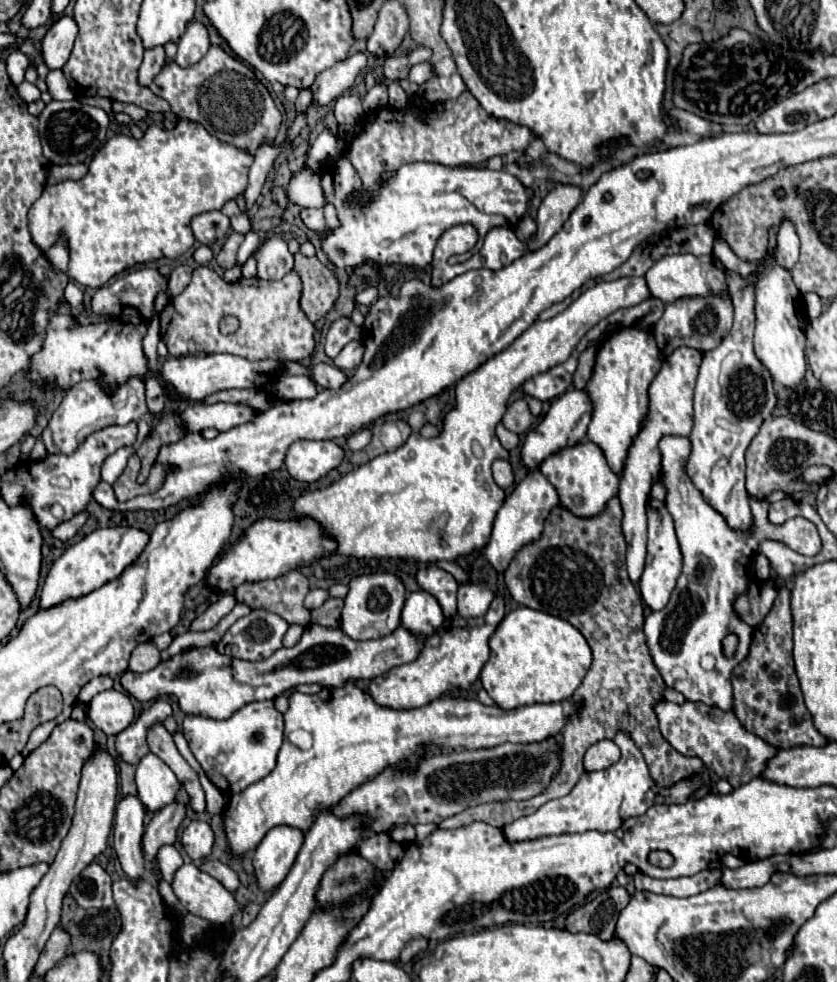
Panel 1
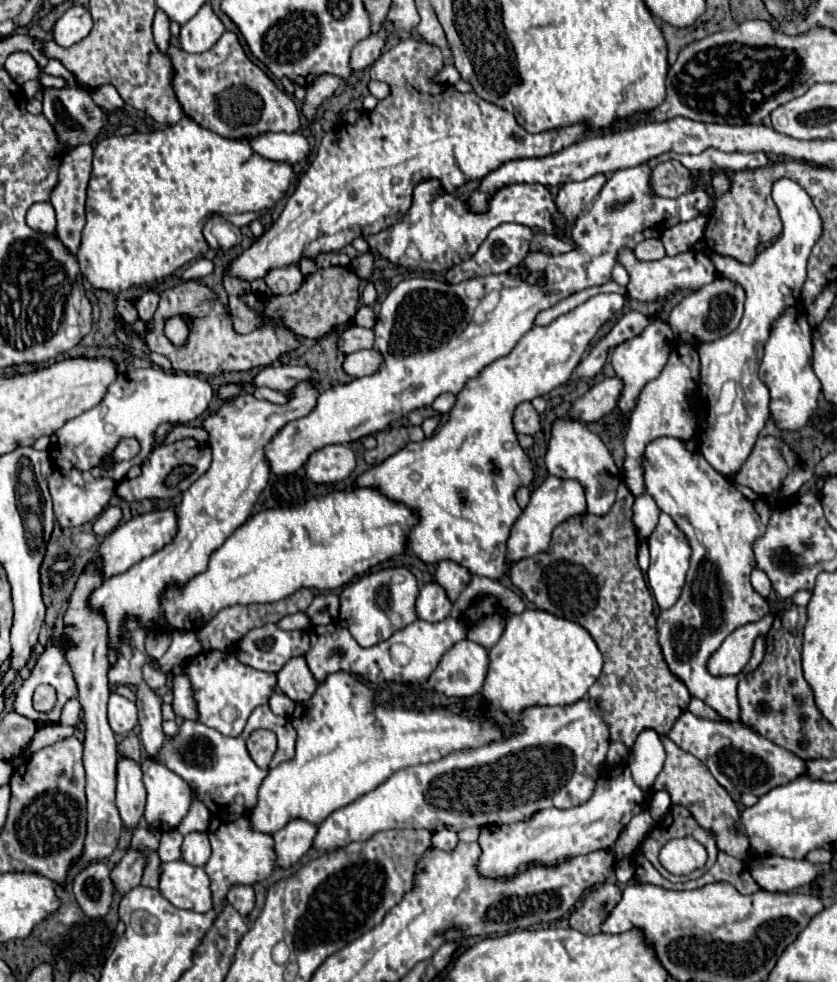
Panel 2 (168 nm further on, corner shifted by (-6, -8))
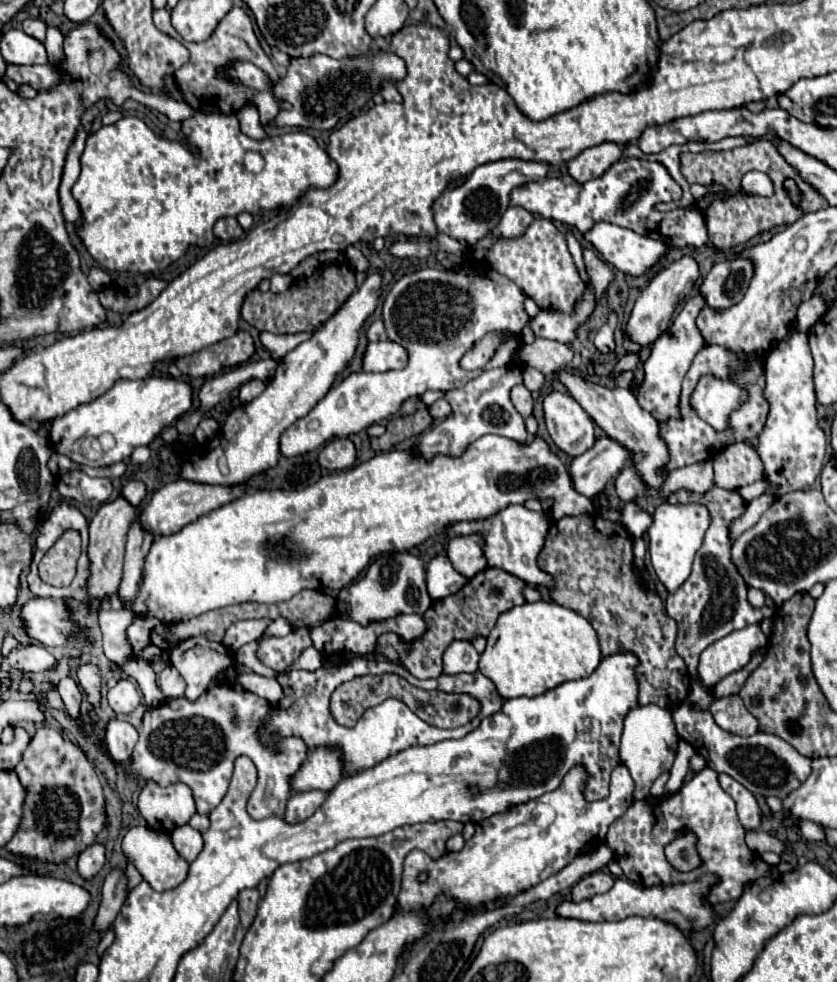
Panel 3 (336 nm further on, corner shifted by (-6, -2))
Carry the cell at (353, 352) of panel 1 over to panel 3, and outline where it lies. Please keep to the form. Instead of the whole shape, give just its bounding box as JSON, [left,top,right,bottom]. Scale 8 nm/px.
[363,342,407,372]

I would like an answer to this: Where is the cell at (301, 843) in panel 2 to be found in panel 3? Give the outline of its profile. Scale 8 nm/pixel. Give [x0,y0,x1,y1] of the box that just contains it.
[283,790,327,824]

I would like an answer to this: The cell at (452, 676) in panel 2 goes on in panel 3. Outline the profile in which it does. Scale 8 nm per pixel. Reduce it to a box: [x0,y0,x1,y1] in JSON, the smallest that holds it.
[443,640,479,674]

